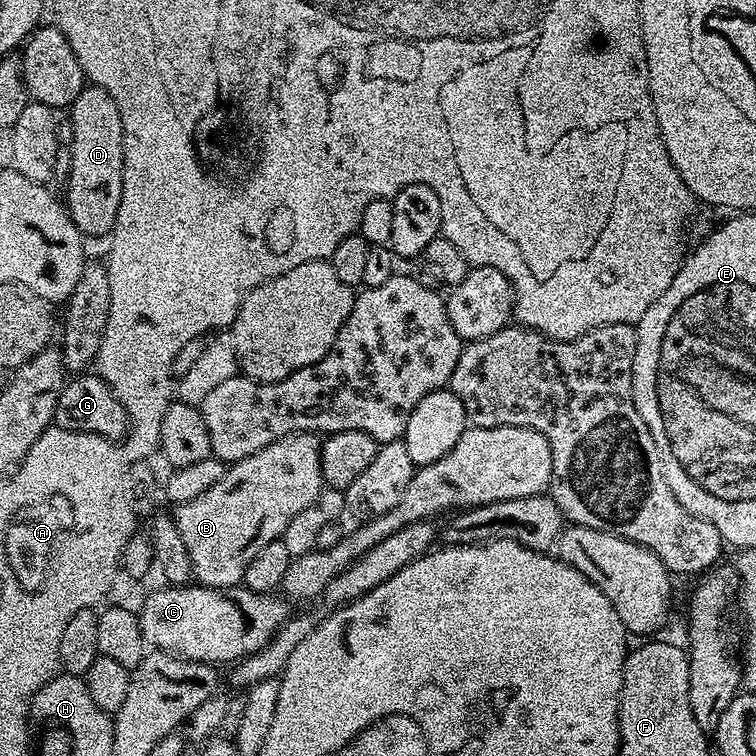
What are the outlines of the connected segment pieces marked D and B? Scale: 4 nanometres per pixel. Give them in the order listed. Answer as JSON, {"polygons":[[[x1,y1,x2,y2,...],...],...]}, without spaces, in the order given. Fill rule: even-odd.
{"polygons":[[[86,86,82,89,78,98,74,98,74,102,70,106,71,112,70,123,73,128,73,142,70,147,72,160,69,159,66,164,69,168,69,176,66,181,66,187,68,187,66,207,72,216,74,226,78,226,78,230,85,237,107,237,112,231,118,214,118,206,122,202,122,174,124,173,122,118,118,114,118,106,114,102,114,98,110,98,110,94,106,94,106,90,95,86]],[[294,432,290,436,284,436,281,440,276,440,270,446,258,450,258,454,250,454,244,460,235,461,225,471,222,482,217,482,215,486,210,486,210,490,206,490,206,494,198,494,198,498,194,498,194,502,175,505,174,519,176,529,178,530,178,534,182,534,182,542,186,542,186,550,190,550,192,574,197,585,206,588,231,588,239,585,246,574,246,566,250,566,250,558,254,558,254,554,258,554,258,550,262,550,262,546,281,539,286,526,290,522,290,518,294,518,294,514,299,514,302,510,306,510,306,506,310,506,310,502,314,502,314,498,318,498,318,494,325,487,322,466,320,465,321,443,321,437,315,432]]]}

